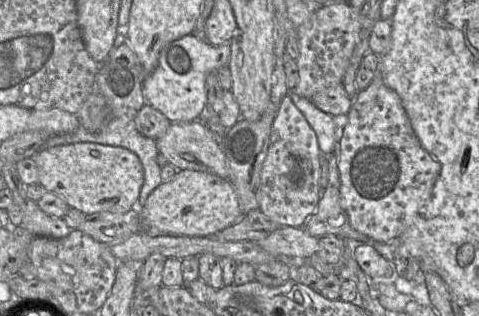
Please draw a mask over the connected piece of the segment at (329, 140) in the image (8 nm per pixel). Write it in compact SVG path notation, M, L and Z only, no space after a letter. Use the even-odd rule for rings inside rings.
M290 91L288 95L314 130L322 154L333 153L336 143L335 118L317 108L310 99L301 97L294 91Z

